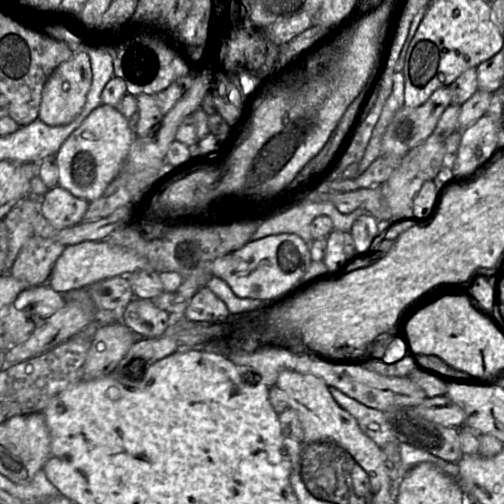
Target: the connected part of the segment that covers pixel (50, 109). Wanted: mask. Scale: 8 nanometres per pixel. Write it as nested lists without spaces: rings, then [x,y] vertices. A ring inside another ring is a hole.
[[[84,51],[76,52],[71,59],[61,63],[45,83],[38,118],[49,126],[61,126],[70,123],[84,107],[91,84],[90,57]]]

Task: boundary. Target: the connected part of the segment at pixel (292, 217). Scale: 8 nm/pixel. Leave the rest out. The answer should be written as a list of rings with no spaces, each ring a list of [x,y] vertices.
[[[332,202],[303,203],[281,214],[263,221],[251,241],[258,240],[264,235],[294,233],[300,236],[307,244],[313,240],[310,226],[312,221],[321,215],[328,216],[334,222],[335,230],[341,231],[341,221],[350,221],[362,215],[361,210],[344,214]]]

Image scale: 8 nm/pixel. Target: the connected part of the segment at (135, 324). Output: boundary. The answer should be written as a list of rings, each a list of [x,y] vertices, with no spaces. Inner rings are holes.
[[[134,298],[125,308],[122,322],[140,337],[159,337],[172,325],[172,316],[149,299]]]

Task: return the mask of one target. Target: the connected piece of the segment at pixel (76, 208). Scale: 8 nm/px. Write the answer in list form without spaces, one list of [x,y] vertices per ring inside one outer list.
[[[57,185],[41,198],[41,214],[56,229],[65,229],[80,224],[88,210],[89,202],[75,197]]]

